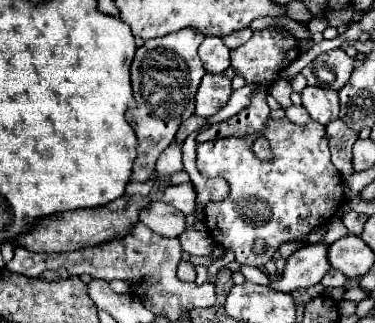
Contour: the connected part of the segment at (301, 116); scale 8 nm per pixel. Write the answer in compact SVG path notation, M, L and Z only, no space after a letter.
M296 105L288 107L286 109L286 117L288 117L288 121L292 121L296 125L306 125L310 121L310 115L306 113L306 109L302 105L300 107L296 107Z

